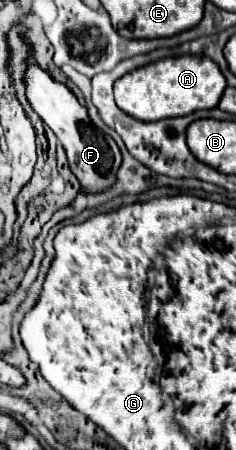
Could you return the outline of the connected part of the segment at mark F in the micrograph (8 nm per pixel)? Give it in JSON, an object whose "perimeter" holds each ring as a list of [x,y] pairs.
{"perimeter":[[[21,35],[21,41],[27,47],[27,67],[23,73],[25,95],[27,95],[27,101],[31,103],[33,111],[43,119],[43,123],[57,135],[57,139],[65,147],[69,167],[75,173],[75,177],[79,179],[81,187],[85,187],[91,193],[111,187],[115,181],[115,169],[119,169],[119,163],[121,163],[121,153],[119,153],[115,141],[109,135],[105,135],[103,131],[95,131],[95,125],[91,123],[91,119],[87,115],[87,107],[77,101],[75,93],[65,83],[53,79],[45,69],[41,69],[41,65],[35,61],[33,47],[27,39],[27,35]]]}

